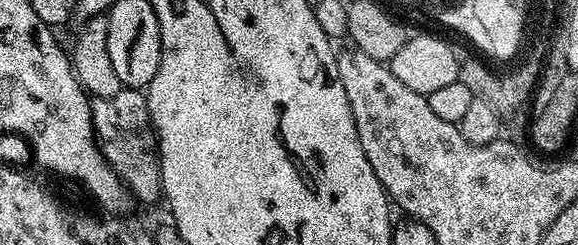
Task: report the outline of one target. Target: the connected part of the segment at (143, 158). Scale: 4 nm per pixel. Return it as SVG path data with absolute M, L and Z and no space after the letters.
M124 89L116 97L94 99L90 104L94 136L108 165L121 178L131 196L142 203L154 203L163 198L162 165L158 161L158 140L150 122L150 110L145 94L138 89Z

